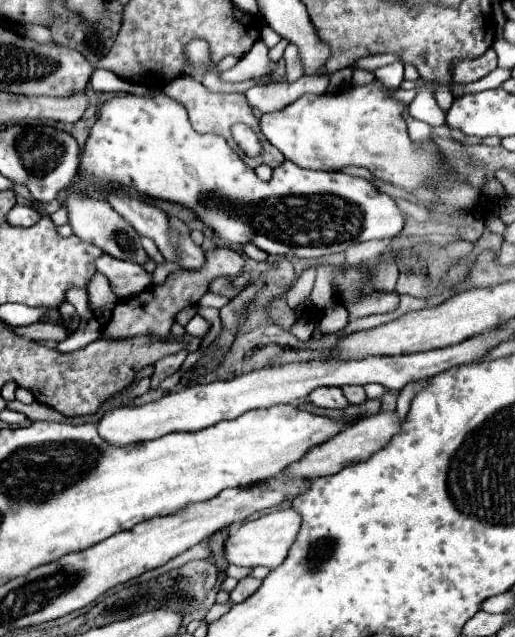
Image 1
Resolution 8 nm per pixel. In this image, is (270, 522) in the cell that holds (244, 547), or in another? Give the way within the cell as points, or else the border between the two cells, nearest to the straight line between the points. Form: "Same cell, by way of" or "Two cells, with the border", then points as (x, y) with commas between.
Same cell, by way of (257, 536)

